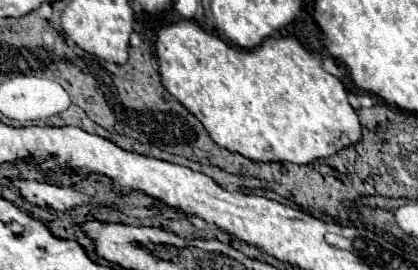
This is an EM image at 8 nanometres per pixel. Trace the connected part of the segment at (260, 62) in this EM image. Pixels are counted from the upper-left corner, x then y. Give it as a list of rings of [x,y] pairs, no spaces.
[[[180,20],[178,24],[172,24],[172,26],[166,26],[158,32],[158,40],[156,40],[156,58],[158,58],[158,66],[160,66],[160,78],[162,78],[162,84],[164,88],[178,100],[182,102],[200,122],[202,126],[206,128],[206,132],[210,134],[210,138],[230,150],[230,152],[238,152],[242,154],[244,158],[248,160],[254,160],[254,162],[292,162],[292,164],[310,164],[318,158],[328,158],[330,154],[338,152],[338,150],[344,150],[352,144],[358,144],[362,140],[362,126],[360,126],[360,120],[358,120],[358,114],[356,110],[350,106],[350,100],[348,100],[348,92],[344,88],[344,84],[328,74],[324,68],[322,68],[321,58],[317,53],[310,52],[296,40],[296,38],[266,38],[260,46],[256,46],[254,50],[244,50],[244,48],[238,48],[238,46],[232,46],[228,42],[224,42],[222,38],[218,36],[212,36],[208,32],[204,32],[198,24],[194,24],[192,20]]]

